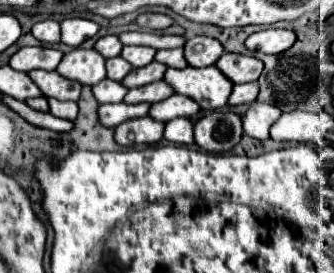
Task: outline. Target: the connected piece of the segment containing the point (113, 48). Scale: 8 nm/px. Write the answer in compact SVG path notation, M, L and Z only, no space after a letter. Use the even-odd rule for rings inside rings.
M106 35L106 37L100 37L96 43L94 43L94 49L102 55L102 57L118 57L120 51L122 51L122 43L116 39L116 35Z

